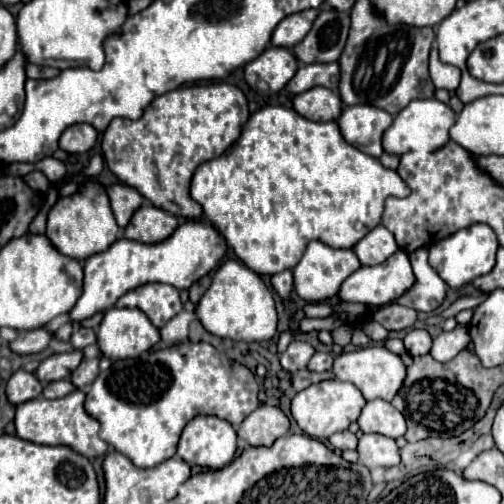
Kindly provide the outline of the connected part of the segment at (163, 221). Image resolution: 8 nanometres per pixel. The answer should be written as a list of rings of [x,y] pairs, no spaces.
[[[141,206],[133,214],[129,226],[125,226],[123,236],[139,242],[161,242],[177,228],[177,218],[157,206]]]

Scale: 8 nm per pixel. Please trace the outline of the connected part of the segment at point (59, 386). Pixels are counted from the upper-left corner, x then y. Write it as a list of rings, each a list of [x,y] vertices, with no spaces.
[[[57,380],[57,382],[51,382],[45,390],[43,390],[43,396],[45,398],[63,398],[67,396],[69,392],[73,392],[75,386],[69,382],[69,380]]]

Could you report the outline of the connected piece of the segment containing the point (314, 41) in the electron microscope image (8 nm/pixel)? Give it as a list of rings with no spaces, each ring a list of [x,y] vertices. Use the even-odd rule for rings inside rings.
[[[325,6],[313,22],[311,32],[293,48],[293,52],[303,64],[337,62],[341,50],[345,48],[347,34],[349,12],[339,12],[331,6]]]

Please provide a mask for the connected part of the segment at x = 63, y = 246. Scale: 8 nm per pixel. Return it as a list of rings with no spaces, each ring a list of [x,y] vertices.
[[[87,180],[81,184],[79,192],[57,200],[49,210],[45,234],[61,254],[75,260],[85,260],[93,254],[105,252],[119,236],[119,226],[111,212],[107,190],[97,180]]]

